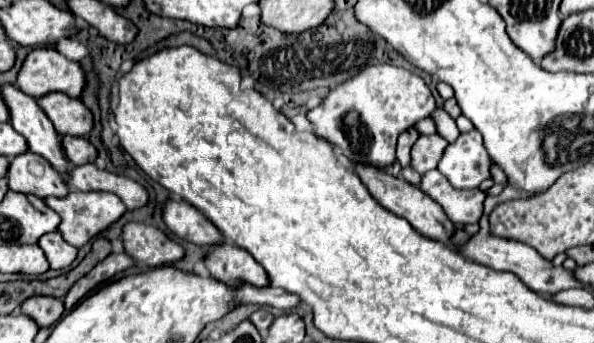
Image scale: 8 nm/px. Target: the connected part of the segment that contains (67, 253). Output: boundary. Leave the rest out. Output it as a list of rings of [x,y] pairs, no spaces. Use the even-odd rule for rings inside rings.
[[[58,232],[42,236],[38,244],[44,250],[44,254],[46,254],[48,262],[50,262],[50,268],[54,268],[54,270],[68,268],[74,262],[76,254],[78,254],[78,248],[70,246]]]

